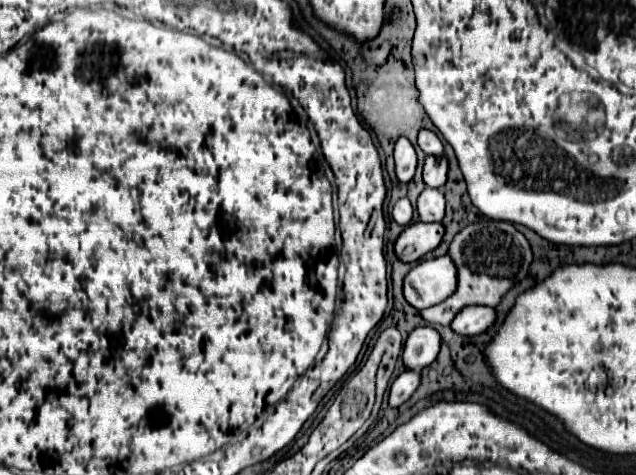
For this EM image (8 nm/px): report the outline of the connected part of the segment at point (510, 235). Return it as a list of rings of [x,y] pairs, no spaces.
[[[476,221],[464,227],[450,245],[450,257],[454,257],[458,267],[458,289],[446,301],[428,307],[422,317],[432,325],[450,325],[458,311],[468,305],[488,305],[498,307],[502,297],[522,279],[530,275],[530,265],[534,261],[532,247],[528,239],[508,221]]]

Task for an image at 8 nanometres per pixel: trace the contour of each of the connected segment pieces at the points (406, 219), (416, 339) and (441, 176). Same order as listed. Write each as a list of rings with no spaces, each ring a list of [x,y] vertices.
[[[408,197],[400,199],[400,201],[394,205],[394,209],[392,209],[394,221],[396,221],[398,225],[402,225],[402,227],[406,227],[406,225],[412,221],[412,213],[414,213],[414,209],[412,209]]]
[[[430,325],[416,327],[406,339],[402,361],[406,369],[422,371],[436,359],[438,351],[440,351],[440,333]]]
[[[426,155],[424,183],[428,187],[444,187],[446,179],[448,179],[448,159],[446,159],[446,155],[440,155],[440,157]]]

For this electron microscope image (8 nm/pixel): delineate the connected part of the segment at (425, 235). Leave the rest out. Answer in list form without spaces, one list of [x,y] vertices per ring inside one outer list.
[[[412,223],[408,225],[402,235],[398,237],[394,249],[396,255],[406,261],[418,261],[426,253],[434,251],[444,237],[444,225],[442,223]]]

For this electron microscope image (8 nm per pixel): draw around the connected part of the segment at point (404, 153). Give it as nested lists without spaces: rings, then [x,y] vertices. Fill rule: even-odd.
[[[400,137],[394,147],[394,161],[396,161],[396,175],[402,183],[408,183],[416,171],[416,151],[406,137]]]

